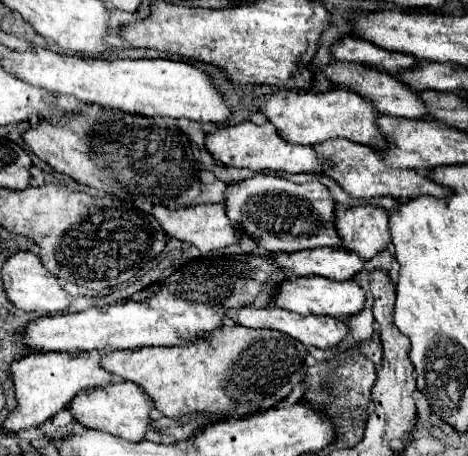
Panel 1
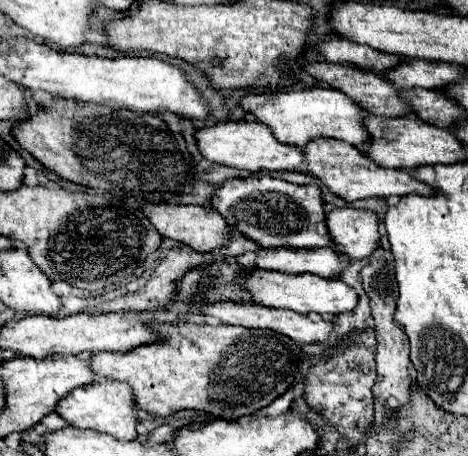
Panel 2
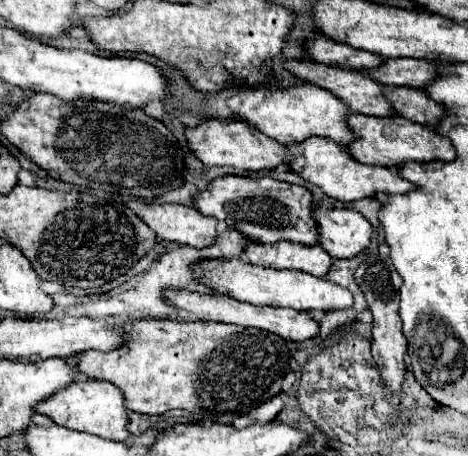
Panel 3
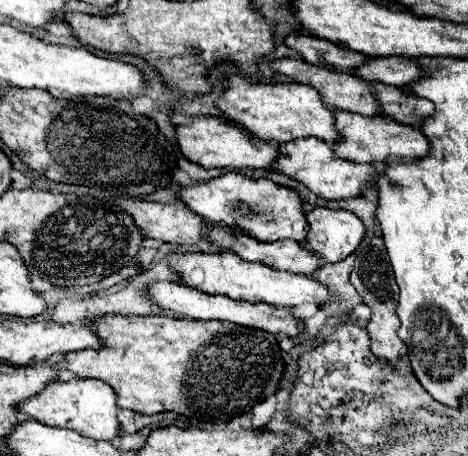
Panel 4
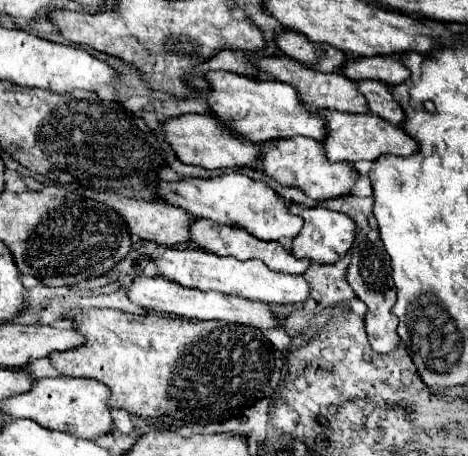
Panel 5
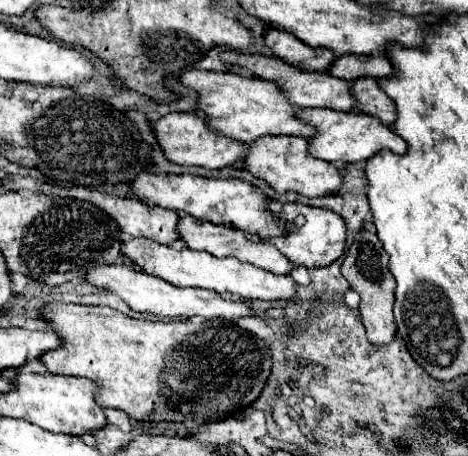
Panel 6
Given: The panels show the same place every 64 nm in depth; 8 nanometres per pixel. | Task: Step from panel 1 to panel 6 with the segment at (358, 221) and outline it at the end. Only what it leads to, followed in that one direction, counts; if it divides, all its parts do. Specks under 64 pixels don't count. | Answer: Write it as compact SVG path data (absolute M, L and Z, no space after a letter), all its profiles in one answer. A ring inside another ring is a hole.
M284 204L276 216L280 216L280 220L288 220L288 224L294 224L294 218L298 214L302 214L306 218L306 222L302 226L292 228L292 232L288 232L288 236L278 236L276 240L260 240L256 236L250 236L250 238L256 242L274 244L284 256L288 256L288 260L292 260L292 264L298 264L298 266L302 264L306 268L320 268L320 266L328 266L334 260L338 260L344 254L344 246L346 246L344 220L332 210L314 208L314 206L306 206L306 204Z

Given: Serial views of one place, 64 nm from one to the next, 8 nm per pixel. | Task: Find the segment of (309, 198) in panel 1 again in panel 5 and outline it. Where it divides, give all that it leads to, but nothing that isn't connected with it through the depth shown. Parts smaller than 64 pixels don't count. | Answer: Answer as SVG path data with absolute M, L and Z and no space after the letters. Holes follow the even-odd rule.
M230 172L218 178L182 178L178 182L158 182L156 196L170 204L184 208L196 218L206 218L216 224L244 228L258 240L292 240L302 230L302 218L288 212L290 202L282 200L270 186L260 180L250 180L240 172Z

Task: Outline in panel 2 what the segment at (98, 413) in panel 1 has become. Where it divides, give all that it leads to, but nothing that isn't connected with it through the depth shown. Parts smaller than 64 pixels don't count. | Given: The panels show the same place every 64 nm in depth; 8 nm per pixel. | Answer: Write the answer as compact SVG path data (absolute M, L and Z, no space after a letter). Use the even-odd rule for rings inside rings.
M106 378L96 380L96 384L84 384L84 388L76 388L76 392L68 392L64 400L54 408L54 412L64 418L68 426L88 428L96 432L110 434L116 440L134 440L136 434L136 406L132 400L132 388L128 384L112 382Z

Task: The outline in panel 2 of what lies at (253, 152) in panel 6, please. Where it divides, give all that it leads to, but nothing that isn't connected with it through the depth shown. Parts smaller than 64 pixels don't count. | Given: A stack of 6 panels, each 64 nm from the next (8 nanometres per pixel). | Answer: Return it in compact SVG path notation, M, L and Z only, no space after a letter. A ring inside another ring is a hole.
M330 138L312 140L302 148L302 152L304 152L302 172L322 180L332 194L344 198L346 202L372 198L372 196L386 198L386 196L408 196L408 194L424 194L424 196L434 194L434 190L428 184L414 180L408 172L382 168L372 160L368 160L356 146L344 144L342 140L330 140Z

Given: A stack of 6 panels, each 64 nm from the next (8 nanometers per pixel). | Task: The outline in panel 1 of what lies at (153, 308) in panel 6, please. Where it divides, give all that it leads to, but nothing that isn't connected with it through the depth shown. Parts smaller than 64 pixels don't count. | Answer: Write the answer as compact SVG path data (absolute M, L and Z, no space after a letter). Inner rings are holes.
M272 306L272 308L236 308L236 312L232 312L232 316L228 316L228 318L232 322L238 322L240 326L246 326L246 328L280 330L280 332L296 338L304 346L316 346L316 348L334 348L348 334L348 326L342 320L336 320L330 316L300 316L296 312L280 310L276 306Z

